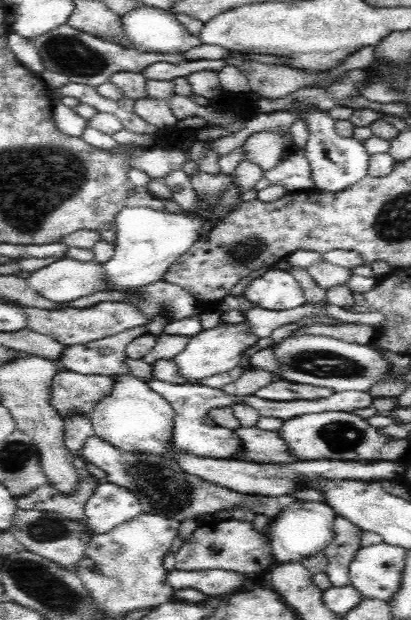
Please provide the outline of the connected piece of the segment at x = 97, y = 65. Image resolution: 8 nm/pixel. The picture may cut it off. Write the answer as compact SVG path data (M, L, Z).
M62 24L52 29L44 35L38 35L32 39L45 69L64 73L72 83L83 83L94 87L102 85L109 81L110 76L115 71L134 71L141 73L148 65L164 61L172 64L179 64L185 58L183 54L178 53L154 53L149 51L140 51L129 44L118 44L108 42L85 31L80 31L70 25Z

